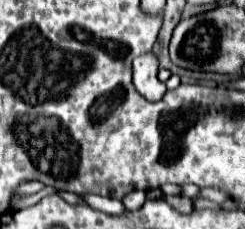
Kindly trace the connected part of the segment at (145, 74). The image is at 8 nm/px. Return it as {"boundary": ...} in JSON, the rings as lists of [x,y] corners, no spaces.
{"boundary":[[[152,51],[140,55],[132,63],[134,87],[148,101],[158,101],[166,93],[166,85],[158,79],[158,59]]]}

